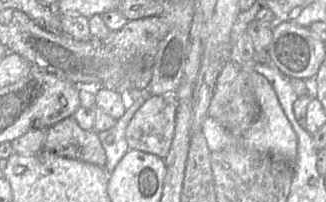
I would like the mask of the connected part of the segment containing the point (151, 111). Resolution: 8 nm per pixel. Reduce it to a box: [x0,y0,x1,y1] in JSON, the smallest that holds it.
[125,93,176,160]

